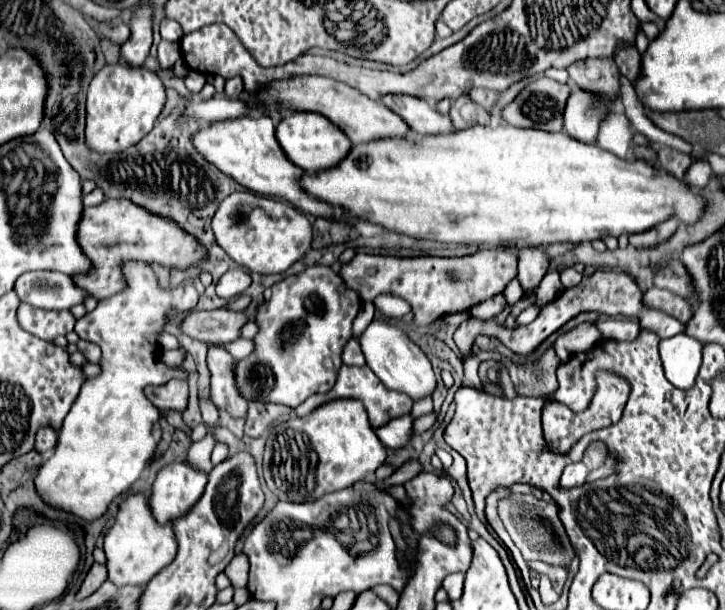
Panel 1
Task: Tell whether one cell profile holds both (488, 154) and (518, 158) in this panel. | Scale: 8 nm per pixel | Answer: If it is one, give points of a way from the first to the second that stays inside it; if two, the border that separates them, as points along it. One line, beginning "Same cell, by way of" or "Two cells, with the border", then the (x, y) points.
Same cell, by way of (492, 158)

